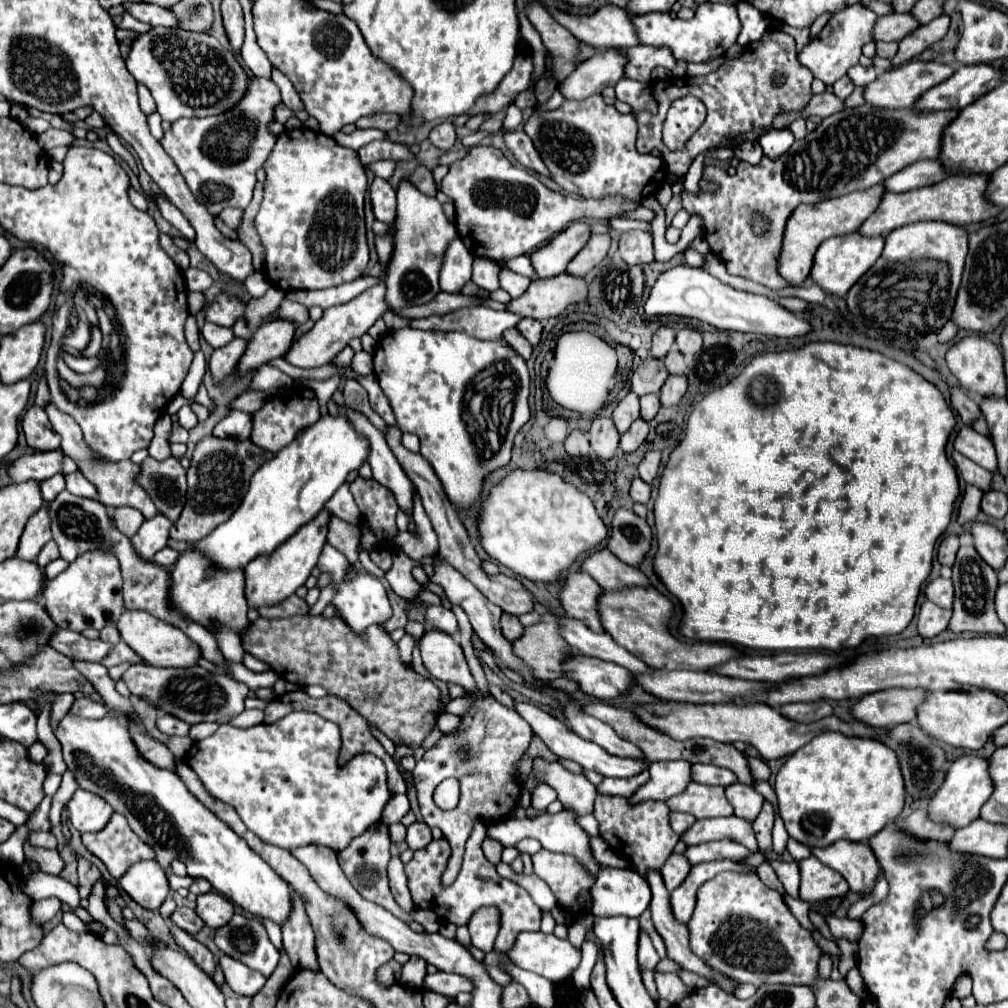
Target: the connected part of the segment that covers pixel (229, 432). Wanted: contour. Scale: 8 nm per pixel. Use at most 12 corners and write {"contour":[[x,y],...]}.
{"contour":[[233,410],[213,430],[215,438],[247,440],[251,414]]}

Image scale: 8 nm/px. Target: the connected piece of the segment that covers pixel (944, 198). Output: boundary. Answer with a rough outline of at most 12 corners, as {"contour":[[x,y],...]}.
{"contour":[[989,174],[887,192],[863,236],[923,220],[955,226],[999,214],[987,206]]}

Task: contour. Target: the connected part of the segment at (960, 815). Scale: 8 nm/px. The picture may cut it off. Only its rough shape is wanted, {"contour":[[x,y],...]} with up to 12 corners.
{"contour":[[961,756],[929,800],[933,822],[979,818],[993,780],[989,760]]}

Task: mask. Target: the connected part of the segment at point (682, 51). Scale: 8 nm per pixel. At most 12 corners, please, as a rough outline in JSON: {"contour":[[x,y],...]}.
{"contour":[[703,2],[691,20],[631,14],[639,44],[707,62],[735,44],[735,4]]}

